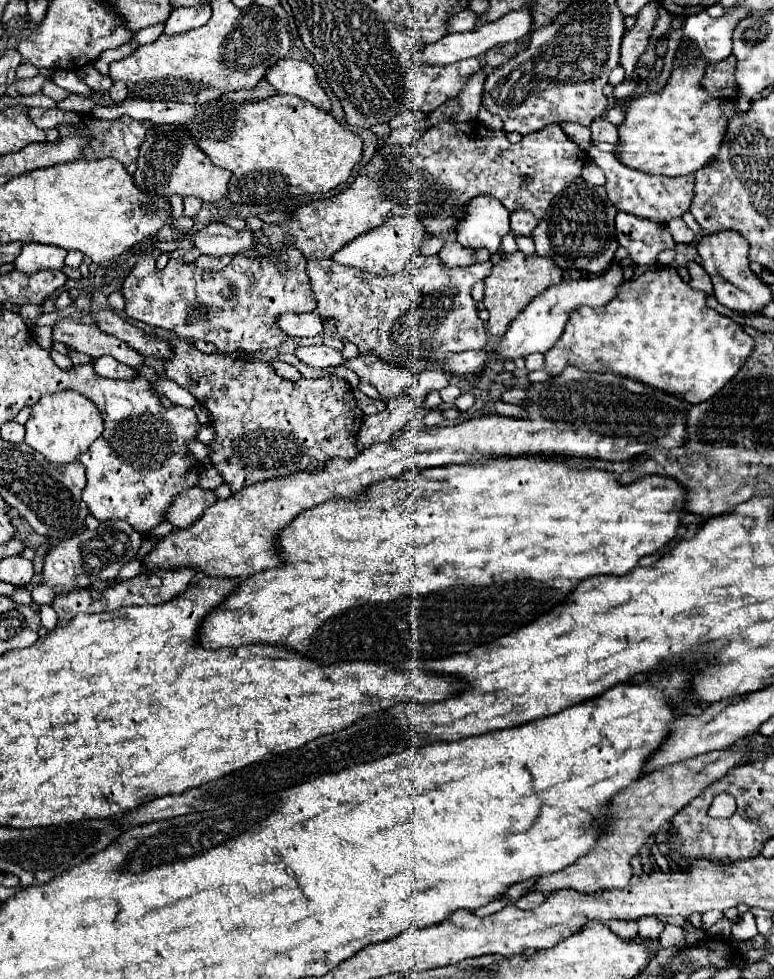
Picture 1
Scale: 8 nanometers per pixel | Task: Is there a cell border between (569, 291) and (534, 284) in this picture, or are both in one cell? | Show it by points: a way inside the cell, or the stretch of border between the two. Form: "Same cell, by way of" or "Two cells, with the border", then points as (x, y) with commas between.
Two cells, with the border (514, 318), (517, 318), (518, 314), (525, 310), (525, 307), (530, 305), (534, 298), (537, 298), (552, 286), (557, 286), (568, 280), (582, 278)

